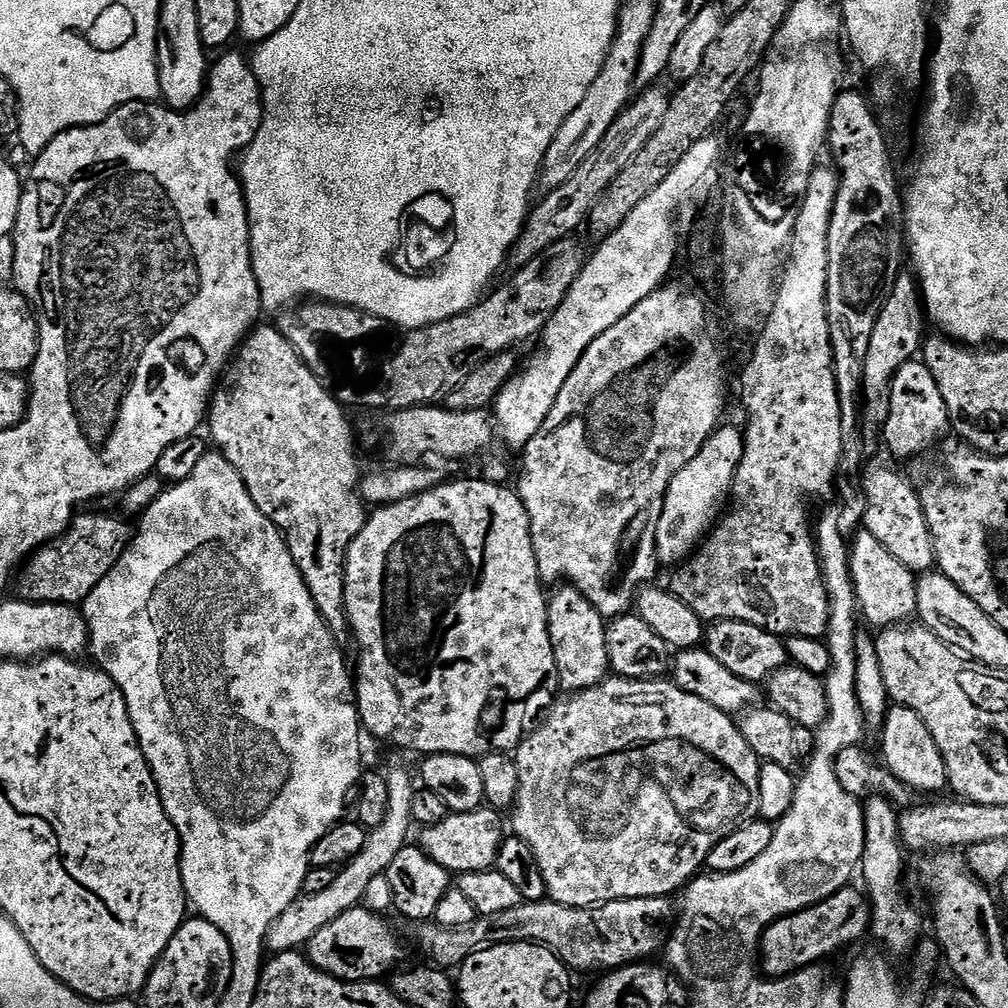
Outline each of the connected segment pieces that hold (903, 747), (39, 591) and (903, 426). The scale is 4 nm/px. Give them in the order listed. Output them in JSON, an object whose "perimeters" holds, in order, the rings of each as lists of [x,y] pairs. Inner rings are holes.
{"perimeters":[[[[893,705],[882,727],[883,763],[913,793],[940,792],[949,787],[947,766],[923,719],[910,708]]],[[[77,515],[63,536],[32,553],[30,559],[23,565],[18,576],[18,584],[20,580],[20,588],[25,592],[21,593],[29,601],[42,604],[83,605],[85,598],[98,586],[98,582],[102,582],[102,578],[106,578],[106,574],[110,574],[112,567],[123,558],[124,551],[132,543],[133,535],[134,528],[116,516]]],[[[913,358],[908,361],[907,364],[902,365],[902,367],[896,372],[896,377],[892,383],[892,389],[890,390],[890,410],[888,411],[888,417],[884,423],[882,429],[882,440],[883,443],[888,443],[888,448],[897,456],[900,460],[908,460],[911,456],[920,456],[923,452],[928,452],[937,447],[949,435],[950,425],[948,422],[948,411],[946,410],[946,402],[942,402],[942,390],[938,390],[938,382],[934,382],[934,374],[930,374],[930,370],[924,365],[919,359]]]]}

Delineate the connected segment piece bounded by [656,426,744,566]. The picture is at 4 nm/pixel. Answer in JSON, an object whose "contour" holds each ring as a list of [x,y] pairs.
{"contour":[[[721,426],[704,443],[702,450],[698,450],[698,458],[686,462],[686,466],[674,474],[674,482],[670,482],[668,487],[656,531],[656,553],[661,565],[683,564],[721,519],[732,494],[732,485],[736,483],[736,471],[743,453],[743,431],[739,427]]]}

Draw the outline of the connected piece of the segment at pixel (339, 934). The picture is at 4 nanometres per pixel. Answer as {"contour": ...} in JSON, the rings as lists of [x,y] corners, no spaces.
{"contour":[[[364,907],[346,910],[328,926],[323,926],[306,945],[308,961],[335,980],[376,982],[400,960],[400,944],[391,926],[378,913]]]}

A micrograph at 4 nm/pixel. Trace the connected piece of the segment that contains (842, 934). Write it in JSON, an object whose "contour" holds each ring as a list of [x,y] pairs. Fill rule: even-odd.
{"contour":[[[856,886],[843,888],[821,904],[775,920],[760,938],[758,956],[762,961],[763,975],[768,978],[791,976],[802,968],[819,965],[823,956],[862,939],[864,935],[867,937],[872,923],[872,909],[868,896],[859,890]]]}

